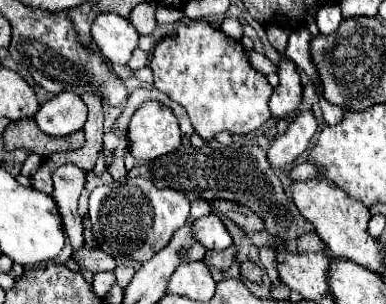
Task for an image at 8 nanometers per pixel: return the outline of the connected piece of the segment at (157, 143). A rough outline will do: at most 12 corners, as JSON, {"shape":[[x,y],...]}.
{"shape":[[145,101],[129,123],[139,161],[181,145],[173,111]]}

